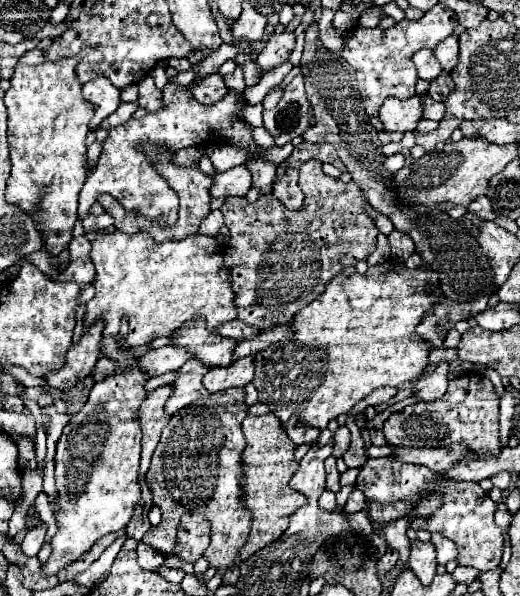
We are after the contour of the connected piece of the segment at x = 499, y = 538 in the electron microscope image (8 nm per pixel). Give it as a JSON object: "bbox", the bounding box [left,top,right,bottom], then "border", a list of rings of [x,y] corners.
{"bbox":[411,482,503,572],"border":[[[445,482],[439,486],[437,492],[443,492],[445,504],[437,514],[433,514],[429,520],[413,520],[411,528],[427,528],[429,532],[439,532],[445,538],[453,540],[457,544],[459,566],[473,566],[481,572],[495,570],[501,562],[503,554],[503,534],[501,528],[493,522],[495,514],[495,502],[489,498],[489,494],[477,484],[477,482]]]}

